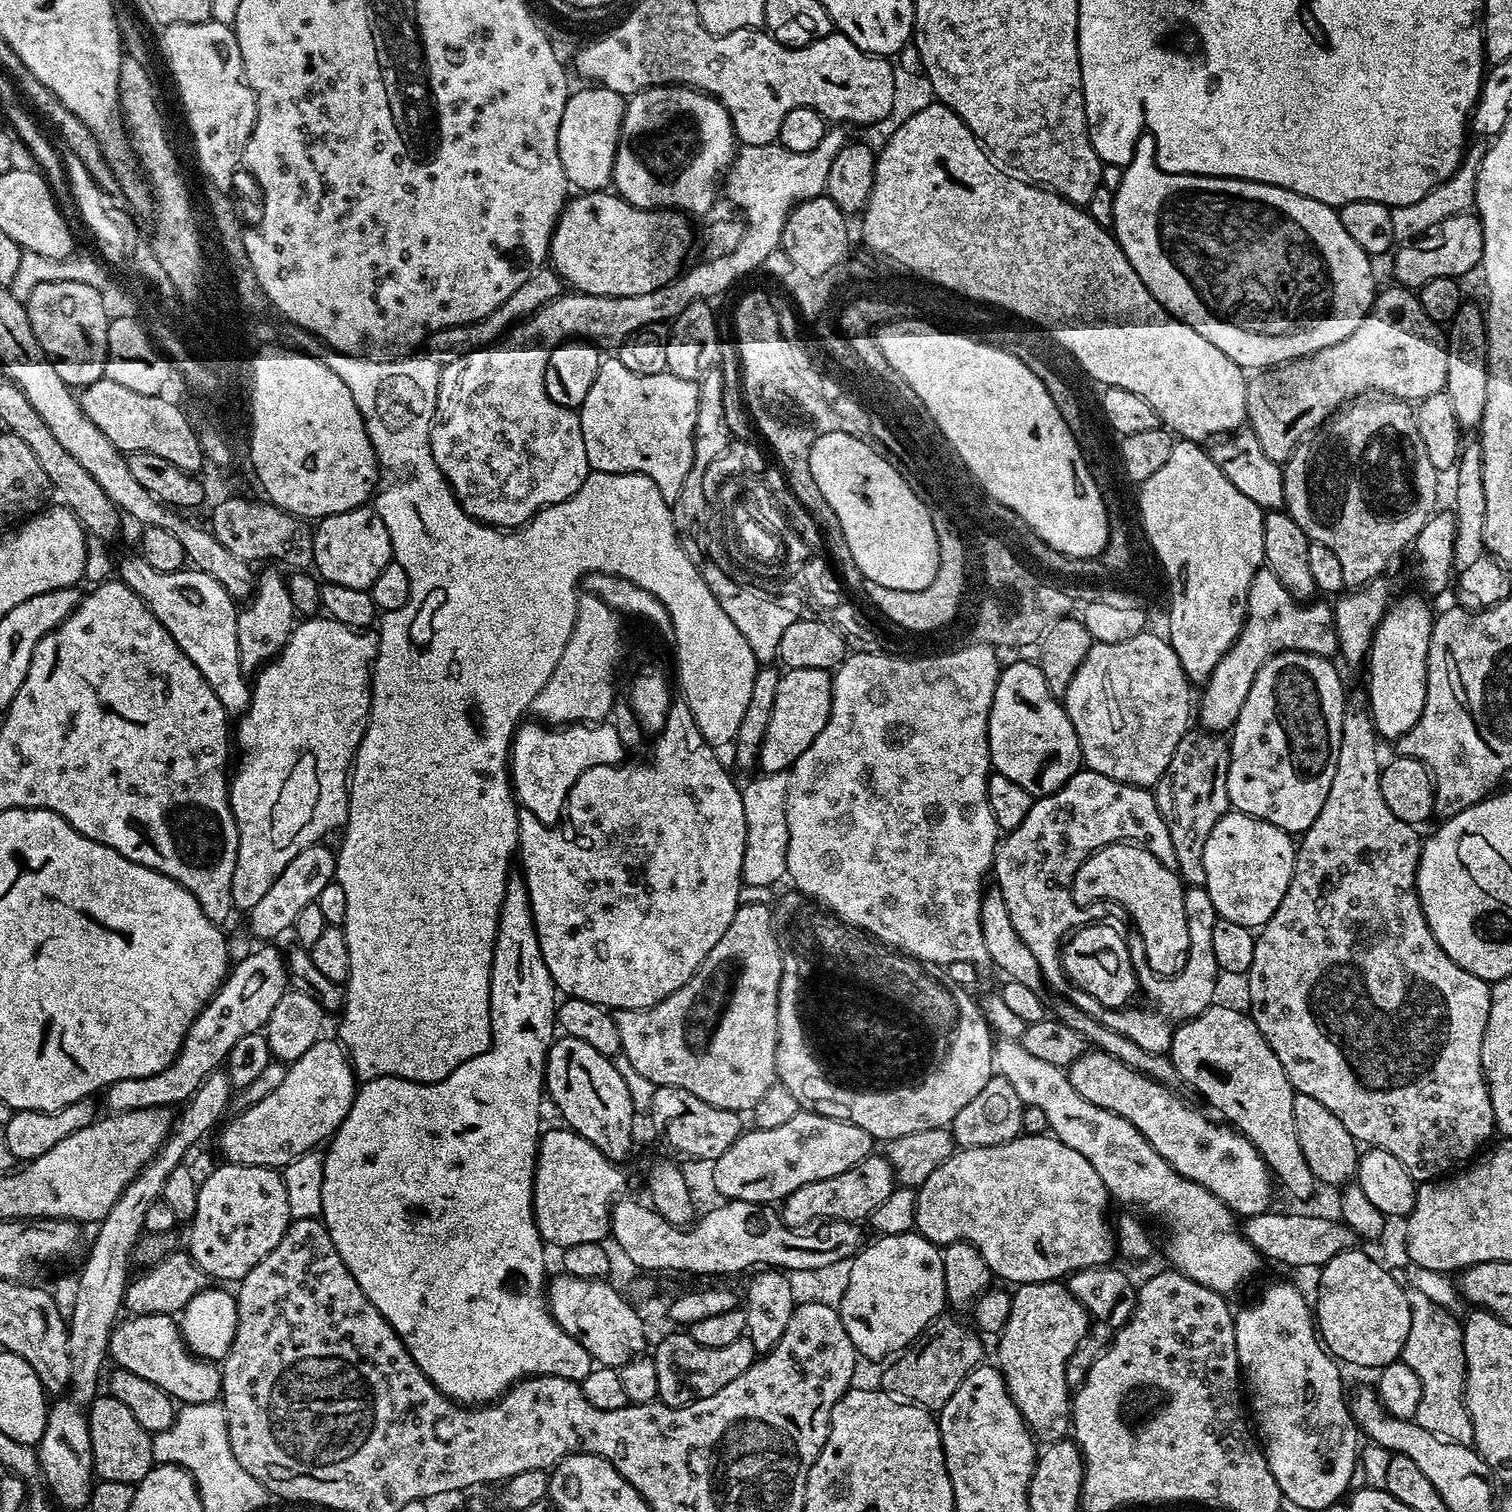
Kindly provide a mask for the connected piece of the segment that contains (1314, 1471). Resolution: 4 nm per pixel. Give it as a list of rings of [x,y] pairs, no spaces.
[[[1272,1284],[1249,1306],[1249,1308],[1244,1308],[1241,1312],[1237,1311],[1234,1319],[1236,1322],[1238,1362],[1240,1363],[1240,1371],[1243,1379],[1246,1381],[1247,1395],[1250,1397],[1250,1412],[1254,1417],[1254,1424],[1258,1429],[1259,1439],[1262,1441],[1264,1457],[1267,1458],[1270,1470],[1274,1474],[1274,1478],[1280,1487],[1281,1497],[1283,1497],[1287,1503],[1289,1500],[1290,1503],[1297,1504],[1300,1508],[1330,1507],[1340,1495],[1343,1497],[1345,1493],[1349,1491],[1348,1483],[1351,1482],[1352,1471],[1356,1468],[1356,1436],[1358,1437],[1358,1429],[1355,1420],[1352,1419],[1352,1409],[1349,1401],[1346,1399],[1346,1392],[1344,1396],[1344,1384],[1340,1381],[1341,1365],[1333,1359],[1318,1335],[1318,1329],[1314,1323],[1314,1312],[1310,1307],[1309,1297],[1307,1300],[1307,1298],[1292,1284]]]

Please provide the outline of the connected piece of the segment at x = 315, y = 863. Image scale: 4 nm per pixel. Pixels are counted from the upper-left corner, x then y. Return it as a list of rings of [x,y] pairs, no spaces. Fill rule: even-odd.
[[[319,844],[302,850],[301,854],[298,854],[274,880],[274,884],[267,890],[265,897],[248,910],[249,918],[246,922],[250,933],[260,942],[272,942],[275,941],[272,939],[284,932],[286,934],[294,920],[298,918],[299,911],[317,901],[325,886],[335,879],[335,874],[336,855],[333,849],[330,850],[326,844]]]

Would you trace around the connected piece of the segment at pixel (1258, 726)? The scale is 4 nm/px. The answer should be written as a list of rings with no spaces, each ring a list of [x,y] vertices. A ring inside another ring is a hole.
[[[1285,651],[1277,656],[1271,656],[1254,678],[1250,686],[1250,694],[1246,694],[1246,702],[1242,702],[1242,710],[1236,719],[1236,725],[1230,729],[1230,755],[1228,758],[1228,773],[1226,774],[1226,790],[1228,803],[1233,809],[1247,816],[1270,822],[1289,834],[1302,834],[1318,818],[1318,810],[1326,802],[1326,794],[1330,794],[1330,782],[1334,782],[1334,770],[1338,766],[1338,750],[1342,742],[1342,718],[1346,703],[1346,691],[1331,659],[1321,655],[1312,655],[1306,652]]]

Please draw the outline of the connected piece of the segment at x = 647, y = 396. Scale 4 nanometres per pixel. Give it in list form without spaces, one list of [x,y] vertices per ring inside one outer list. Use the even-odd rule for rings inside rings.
[[[618,358],[601,359],[594,386],[590,386],[578,409],[589,469],[593,472],[637,472],[639,476],[649,476],[663,496],[676,500],[682,493],[683,482],[695,458],[693,432],[699,412],[700,387],[697,381],[678,378],[669,371],[634,374],[634,370],[626,370]]]

